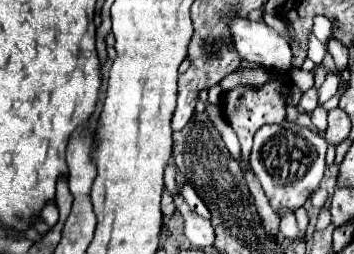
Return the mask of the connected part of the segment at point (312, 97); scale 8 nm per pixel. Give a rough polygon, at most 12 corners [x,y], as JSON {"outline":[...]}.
{"outline":[[314,87],[302,95],[298,104],[306,113],[318,105]]}

